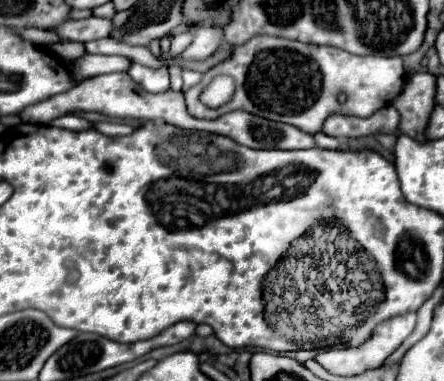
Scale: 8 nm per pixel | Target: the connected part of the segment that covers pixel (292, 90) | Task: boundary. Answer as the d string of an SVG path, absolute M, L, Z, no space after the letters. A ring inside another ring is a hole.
M254 36L252 40L248 40L244 46L234 48L232 58L214 66L212 70L208 70L202 78L200 84L192 86L190 90L184 92L186 96L186 104L188 104L188 112L196 118L218 118L220 114L232 112L232 110L246 110L250 114L274 120L274 122L284 122L290 126L300 128L302 132L320 132L322 130L322 122L326 120L328 114L334 112L342 112L342 114L354 114L354 116L372 116L378 108L388 106L394 96L398 96L398 92L402 90L404 84L404 64L402 58L398 56L356 56L350 54L342 48L334 48L334 46L312 46L312 44L304 44L304 42L294 42L294 40L286 40L286 38L274 38L274 36ZM218 74L224 76L232 76L234 84L236 84L236 92L234 98L230 102L226 102L220 108L208 108L206 104L200 102L200 94L202 90L210 84L210 80ZM346 94L346 102L340 104L338 96Z

